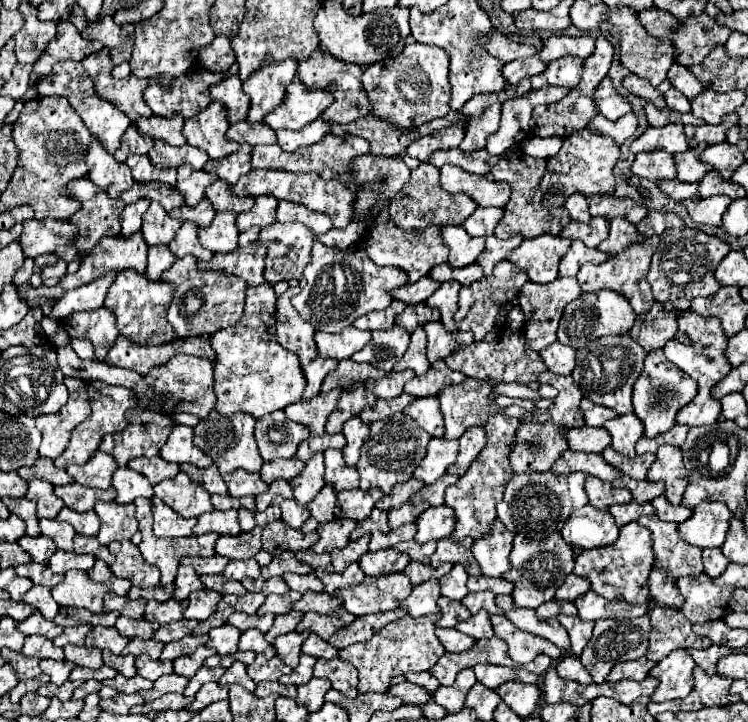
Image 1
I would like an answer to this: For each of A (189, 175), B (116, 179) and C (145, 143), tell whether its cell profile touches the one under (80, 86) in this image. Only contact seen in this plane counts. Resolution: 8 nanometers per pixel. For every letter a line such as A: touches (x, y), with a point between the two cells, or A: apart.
A: apart
B: touches (102, 144)
C: touches (121, 137)

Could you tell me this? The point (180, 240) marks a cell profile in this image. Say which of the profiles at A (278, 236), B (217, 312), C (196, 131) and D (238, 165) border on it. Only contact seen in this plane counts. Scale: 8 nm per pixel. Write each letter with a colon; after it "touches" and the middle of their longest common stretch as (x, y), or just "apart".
A: apart
B: touches (187, 255)
C: apart
D: apart

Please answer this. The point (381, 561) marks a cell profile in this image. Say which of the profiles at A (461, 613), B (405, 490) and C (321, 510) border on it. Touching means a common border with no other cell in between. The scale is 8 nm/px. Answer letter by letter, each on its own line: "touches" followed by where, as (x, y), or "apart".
A: apart
B: apart
C: apart

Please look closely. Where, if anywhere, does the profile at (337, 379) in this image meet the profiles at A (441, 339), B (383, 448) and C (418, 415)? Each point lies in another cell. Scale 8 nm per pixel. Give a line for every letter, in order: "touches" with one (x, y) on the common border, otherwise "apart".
A: apart
B: apart
C: apart

